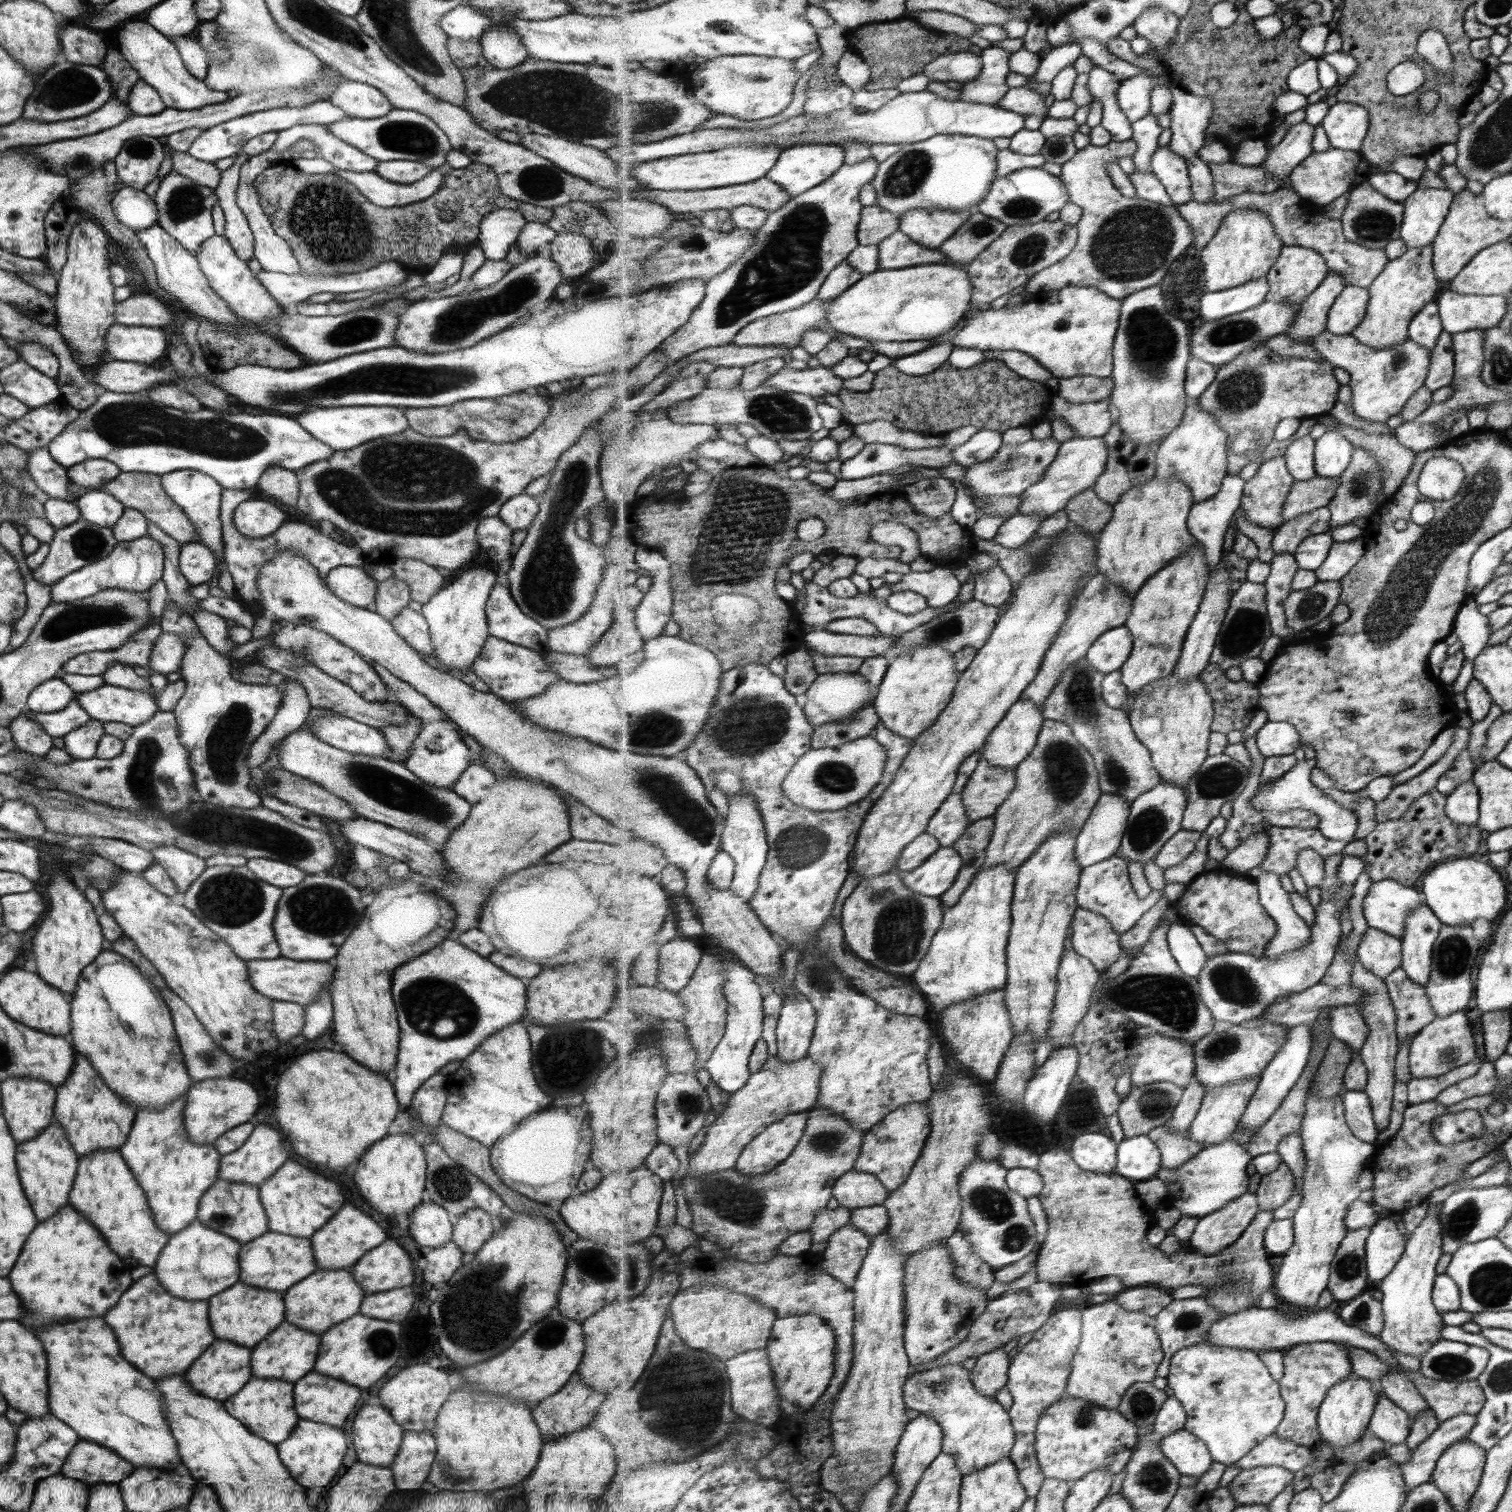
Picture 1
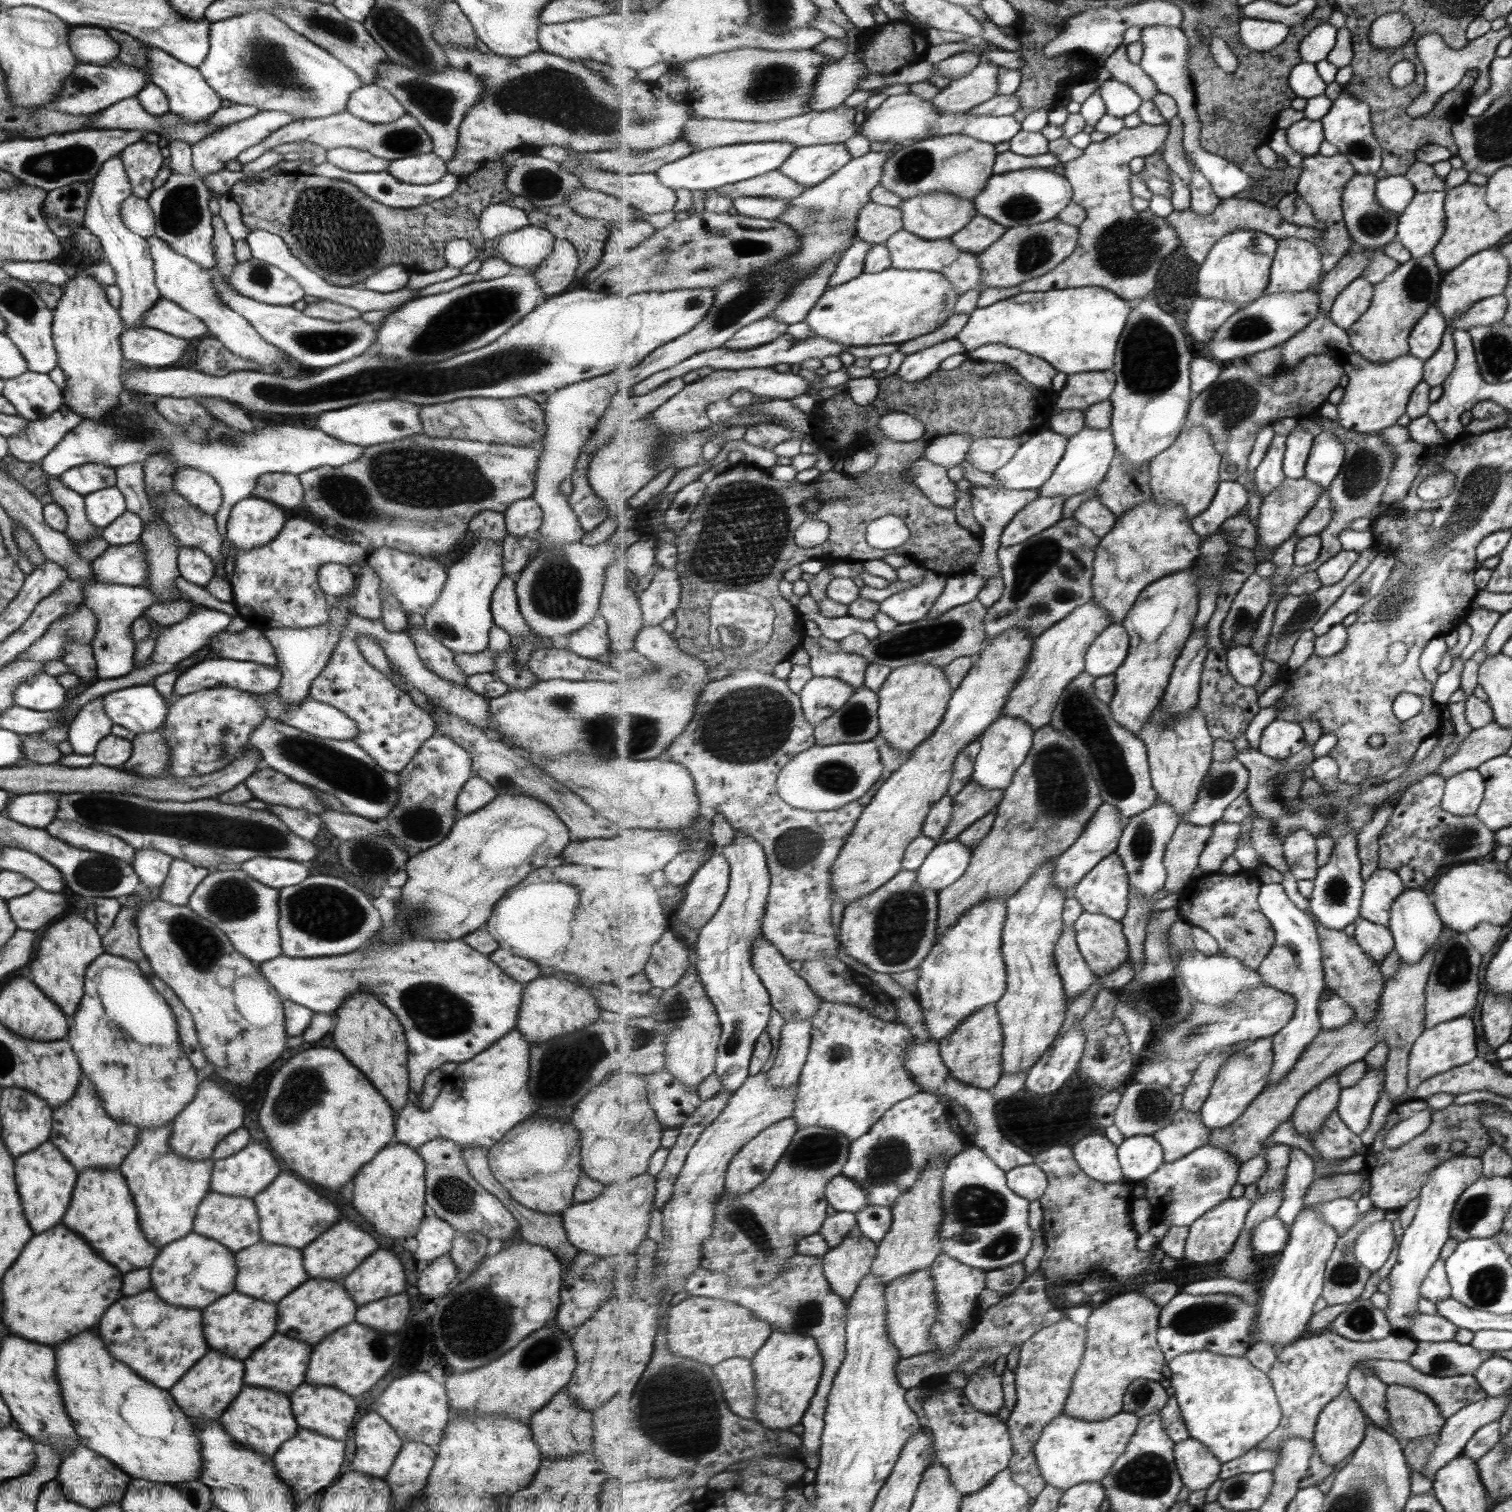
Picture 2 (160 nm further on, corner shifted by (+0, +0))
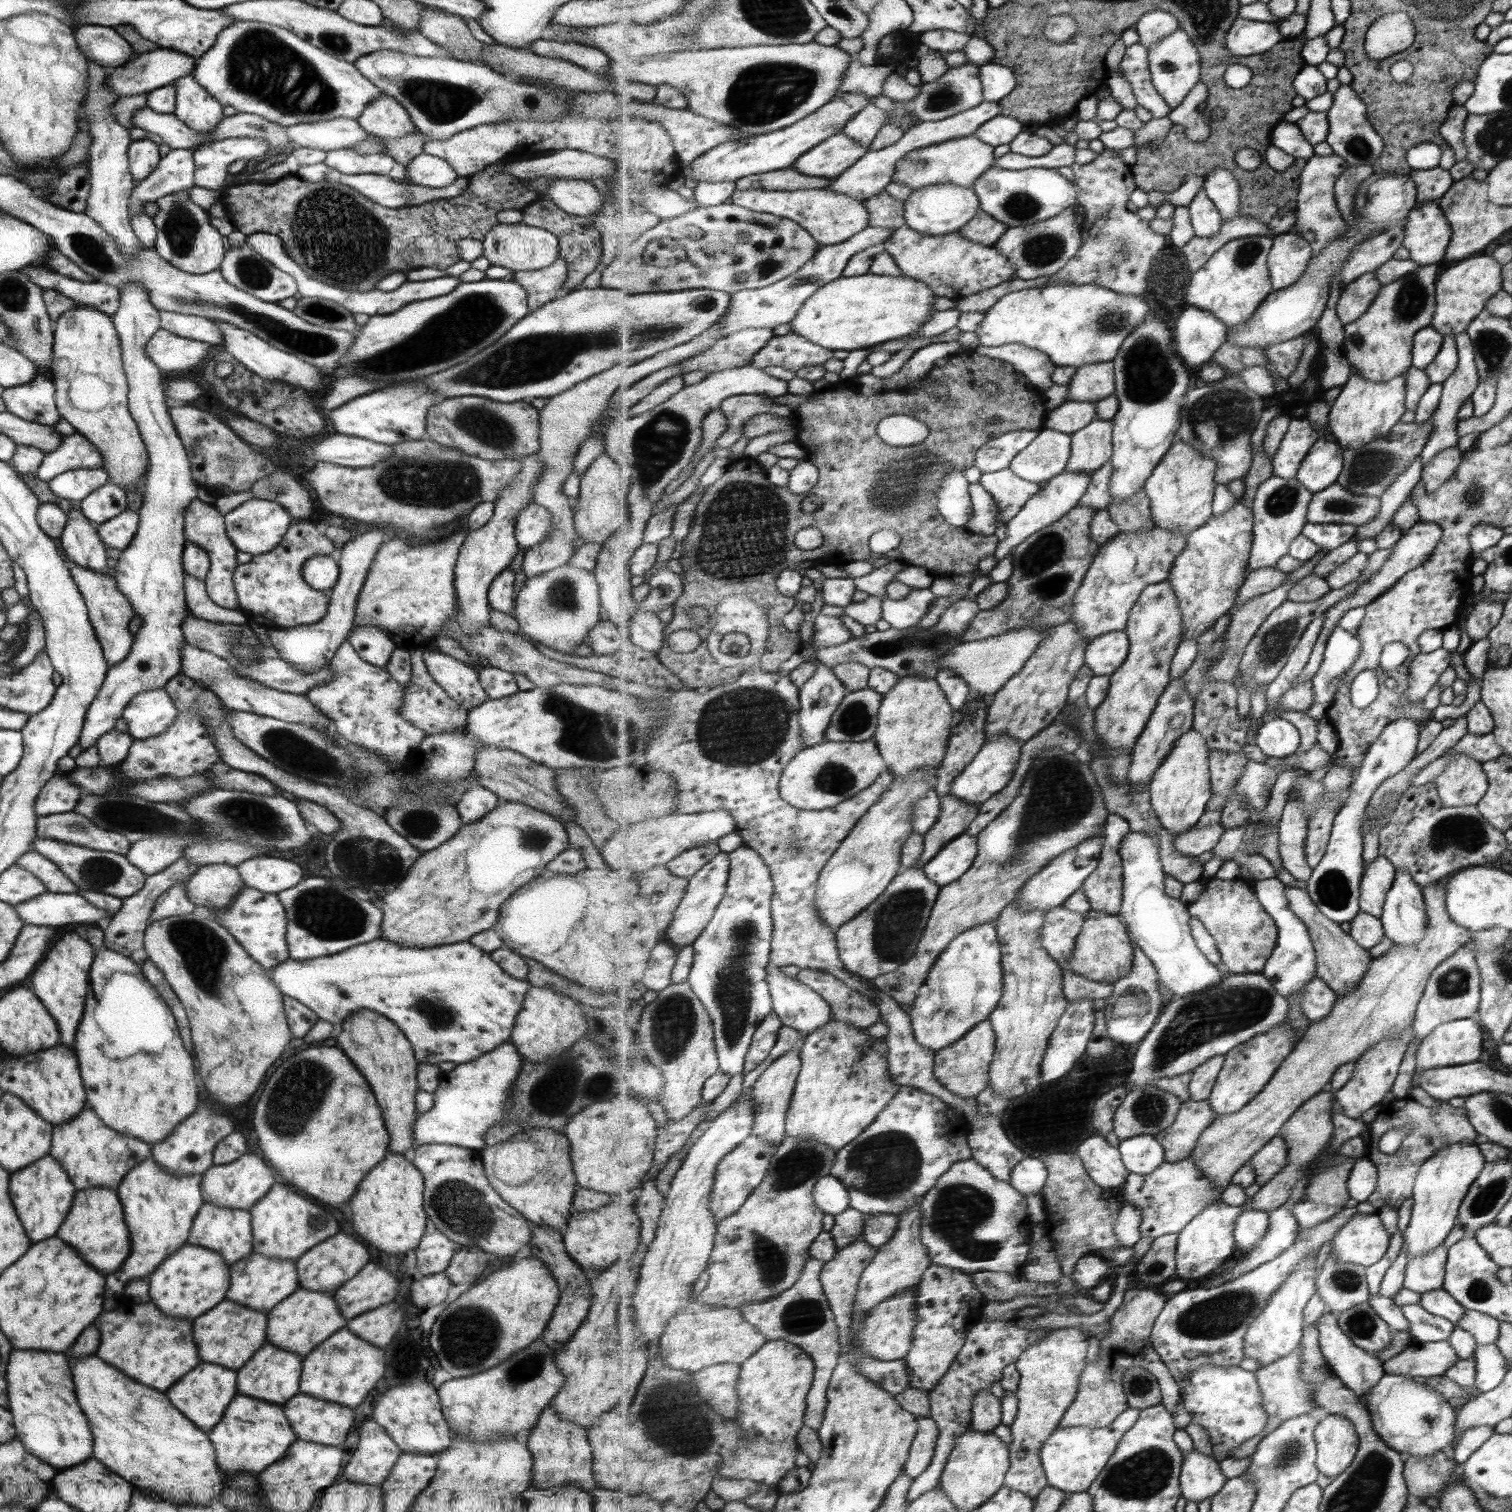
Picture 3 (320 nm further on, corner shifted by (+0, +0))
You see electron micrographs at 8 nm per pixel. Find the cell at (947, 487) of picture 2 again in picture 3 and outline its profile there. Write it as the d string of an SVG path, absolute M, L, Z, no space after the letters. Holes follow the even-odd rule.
M953 471L940 484L938 508L949 524L967 527L972 517L969 482L963 471Z

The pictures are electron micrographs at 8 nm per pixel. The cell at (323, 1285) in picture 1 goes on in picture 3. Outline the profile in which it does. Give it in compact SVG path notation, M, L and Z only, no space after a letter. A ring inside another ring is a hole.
M297 1288L293 1294L269 1310L268 1314L265 1327L266 1342L281 1348L281 1350L293 1352L299 1358L309 1354L314 1346L346 1326L346 1320L343 1320L344 1317L337 1312L337 1306L331 1300L331 1296L304 1288Z

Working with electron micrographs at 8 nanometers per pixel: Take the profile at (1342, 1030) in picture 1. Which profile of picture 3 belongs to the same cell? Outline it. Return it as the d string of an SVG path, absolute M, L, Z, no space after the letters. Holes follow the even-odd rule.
M1313 977L1304 991L1300 1005L1312 1022L1323 1020L1332 1012L1336 1005L1338 994L1319 977Z

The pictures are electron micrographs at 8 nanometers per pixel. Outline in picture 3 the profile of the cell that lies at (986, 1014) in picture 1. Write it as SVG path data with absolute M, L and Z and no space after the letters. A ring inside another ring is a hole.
M990 1019L980 1022L972 1028L961 1041L953 1043L948 1048L936 1051L935 1074L937 1080L942 1082L957 1096L971 1098L983 1093L989 1088L990 1068L997 1050L997 1034Z

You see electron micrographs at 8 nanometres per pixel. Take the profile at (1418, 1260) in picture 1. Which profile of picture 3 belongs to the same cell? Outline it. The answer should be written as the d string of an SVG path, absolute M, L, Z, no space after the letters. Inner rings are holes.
M1451 1143L1441 1147L1421 1164L1412 1186L1409 1226L1403 1236L1409 1252L1407 1260L1425 1256L1443 1243L1446 1234L1455 1224L1460 1202L1467 1196L1468 1189L1485 1163L1477 1144Z

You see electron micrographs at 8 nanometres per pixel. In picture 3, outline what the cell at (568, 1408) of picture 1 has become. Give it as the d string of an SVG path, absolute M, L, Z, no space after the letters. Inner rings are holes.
M547 1406L539 1413L535 1426L529 1431L526 1447L532 1458L530 1488L543 1490L570 1484L589 1493L597 1487L591 1470L592 1454L586 1429L559 1420L552 1408Z

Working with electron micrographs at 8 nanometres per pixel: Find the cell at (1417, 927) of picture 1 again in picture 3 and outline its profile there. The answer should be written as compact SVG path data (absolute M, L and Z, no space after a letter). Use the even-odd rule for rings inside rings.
M1397 870L1395 882L1385 902L1384 914L1380 917L1381 922L1384 924L1386 936L1392 938L1395 943L1399 943L1400 945L1407 946L1415 944L1424 935L1426 916L1421 888L1410 878L1409 871Z

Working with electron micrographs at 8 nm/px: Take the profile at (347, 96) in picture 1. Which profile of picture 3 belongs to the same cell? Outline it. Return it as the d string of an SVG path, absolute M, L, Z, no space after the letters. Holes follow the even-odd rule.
M380 94L357 118L357 124L376 138L401 138L416 132L407 111L390 96Z

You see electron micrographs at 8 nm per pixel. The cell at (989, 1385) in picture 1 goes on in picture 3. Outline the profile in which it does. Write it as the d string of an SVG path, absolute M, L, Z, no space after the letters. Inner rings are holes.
M991 1390L981 1391L974 1400L972 1426L981 1432L992 1432L1002 1423L1002 1401L991 1394Z

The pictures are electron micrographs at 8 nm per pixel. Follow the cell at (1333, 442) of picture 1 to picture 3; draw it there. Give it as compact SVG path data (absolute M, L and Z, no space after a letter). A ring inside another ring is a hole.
M1325 437L1313 445L1296 476L1313 493L1328 489L1340 480L1344 469L1344 449L1337 440Z

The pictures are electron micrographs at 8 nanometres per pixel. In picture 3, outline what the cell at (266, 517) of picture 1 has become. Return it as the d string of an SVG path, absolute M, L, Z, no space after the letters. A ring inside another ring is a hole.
M250 498L231 512L224 514L224 529L227 538L239 552L258 555L273 550L281 542L289 525L293 523L289 513L276 502L269 499Z

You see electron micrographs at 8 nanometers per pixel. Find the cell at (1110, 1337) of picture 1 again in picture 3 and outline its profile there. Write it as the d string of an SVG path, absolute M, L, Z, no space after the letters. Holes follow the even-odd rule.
M1141 1289L1131 1301L1119 1306L1110 1319L1110 1333L1100 1340L1098 1358L1095 1362L1088 1363L1081 1375L1079 1394L1061 1420L1060 1428L1105 1428L1112 1425L1116 1418L1130 1407L1128 1395L1125 1393L1124 1372L1134 1366L1146 1368L1157 1378L1163 1395L1162 1404L1174 1414L1178 1402L1182 1399L1180 1385L1152 1343L1153 1327L1156 1326L1157 1318L1167 1305L1168 1299L1167 1295L1157 1294L1155 1290Z

